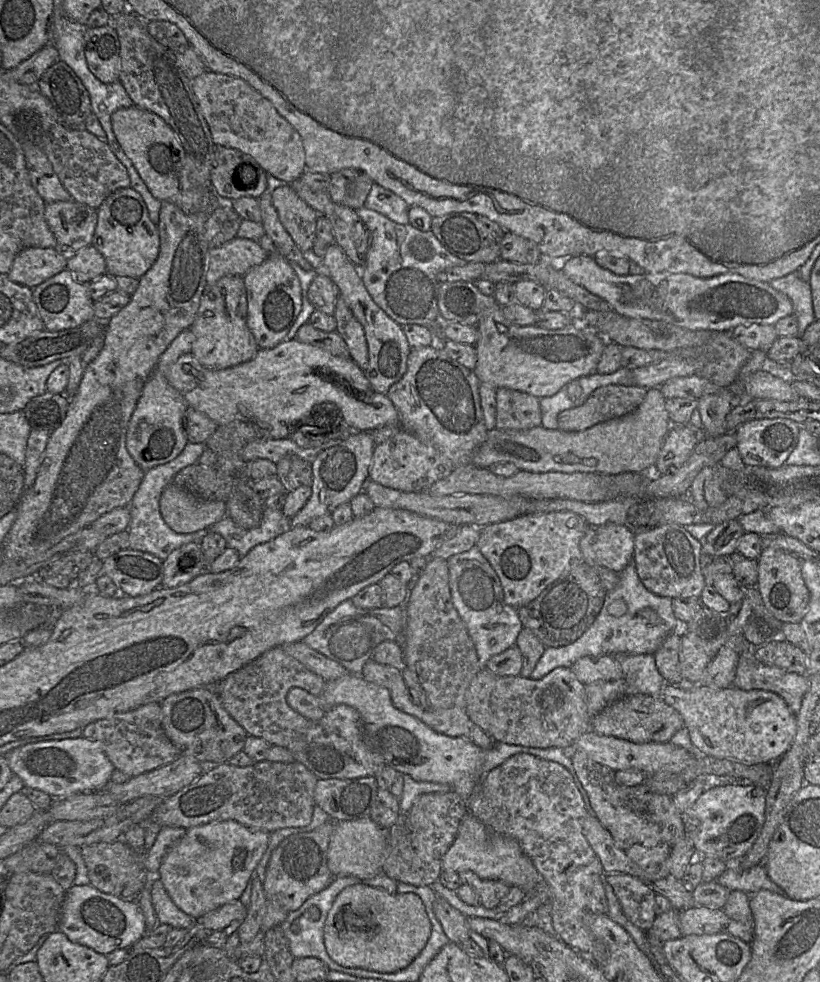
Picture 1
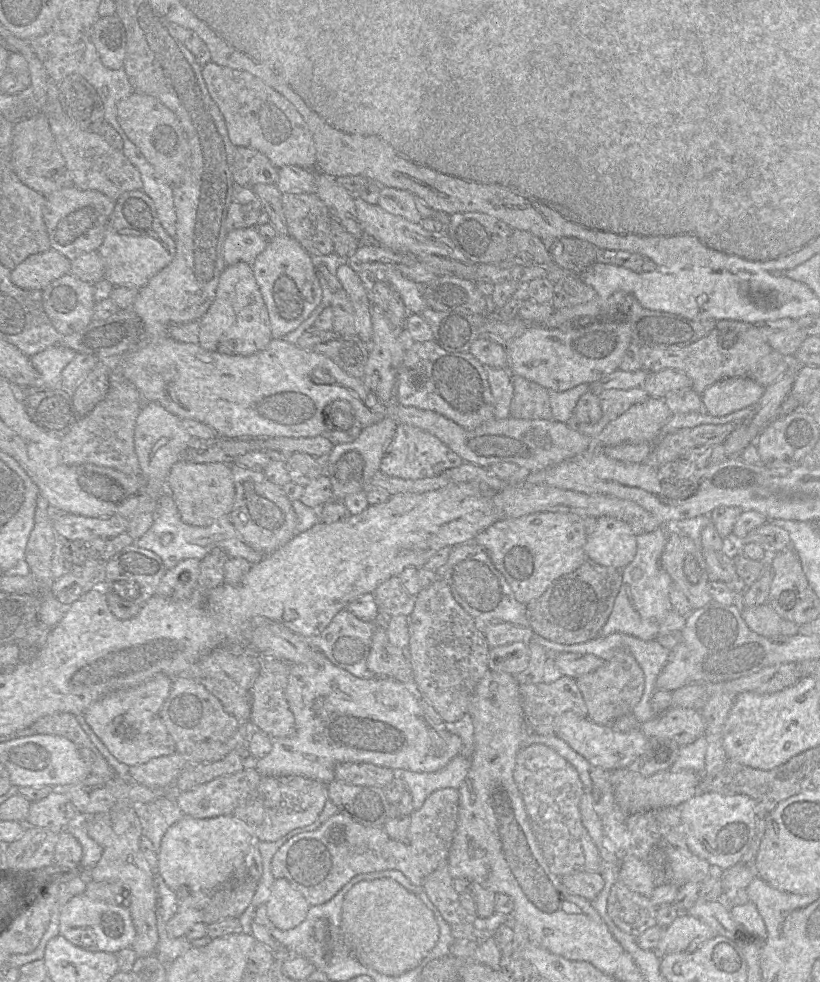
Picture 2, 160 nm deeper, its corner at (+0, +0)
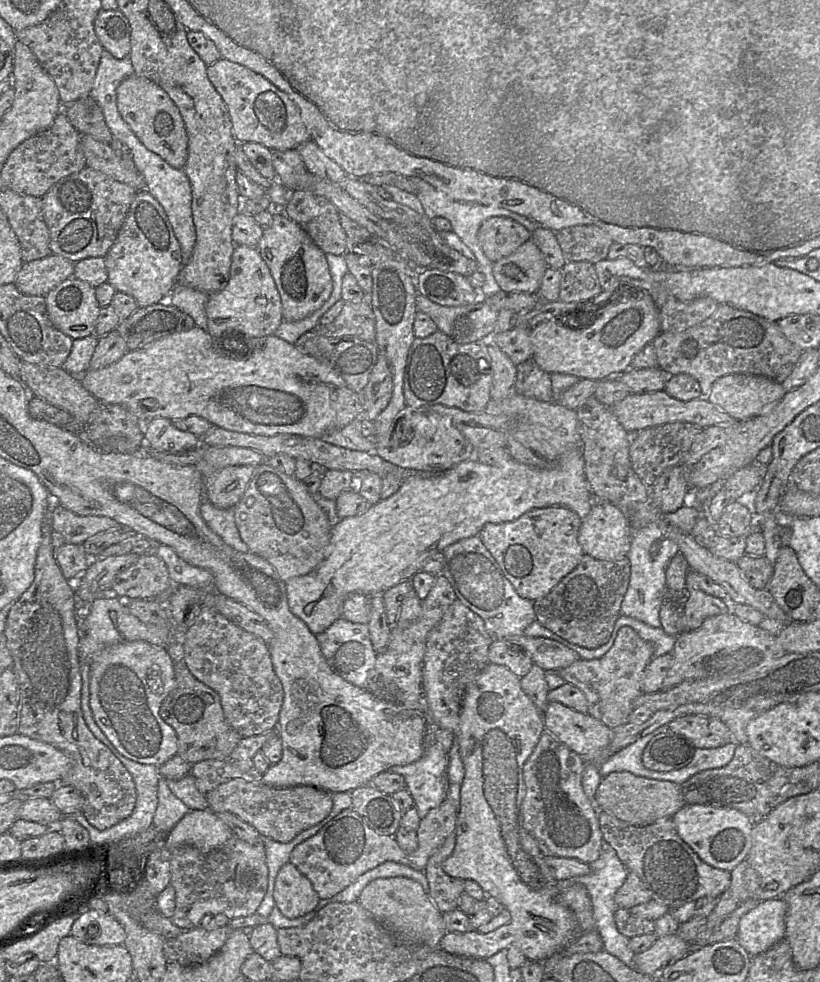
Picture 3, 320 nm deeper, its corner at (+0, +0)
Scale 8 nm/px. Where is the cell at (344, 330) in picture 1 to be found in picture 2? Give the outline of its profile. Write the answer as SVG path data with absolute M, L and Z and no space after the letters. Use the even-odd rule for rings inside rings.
M346 262L339 265L336 277L353 305L356 332L368 350L368 343L372 341L369 293L360 275Z

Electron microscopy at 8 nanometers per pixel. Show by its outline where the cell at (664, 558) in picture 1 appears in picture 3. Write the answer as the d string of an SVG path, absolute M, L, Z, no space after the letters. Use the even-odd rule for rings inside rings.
M687 587L688 599L684 603L684 631L698 629L705 619L731 611L731 603L704 591Z

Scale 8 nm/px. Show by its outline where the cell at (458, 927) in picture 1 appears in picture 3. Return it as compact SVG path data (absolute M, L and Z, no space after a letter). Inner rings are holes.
M450 834L430 856L423 872L429 884L429 896L441 913L458 908L458 899L464 892L464 880L449 876L443 871L443 863L453 852L455 834Z

